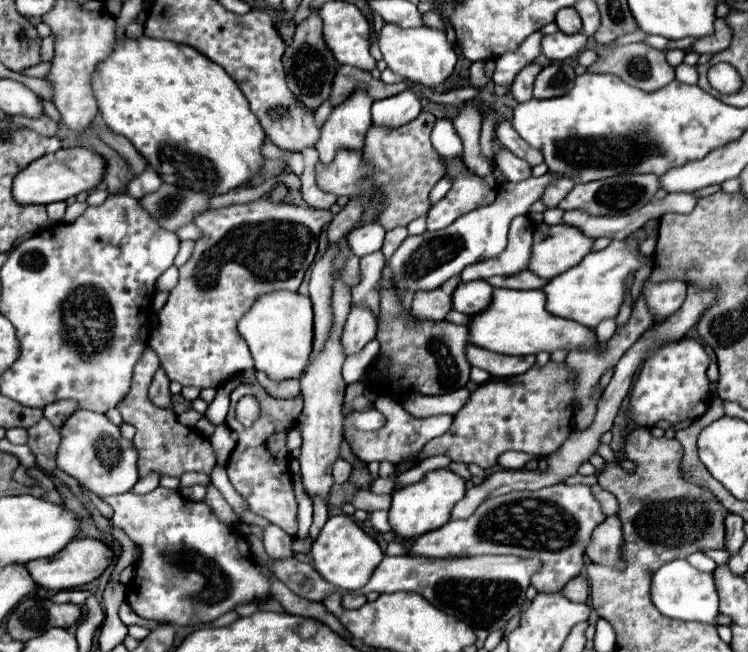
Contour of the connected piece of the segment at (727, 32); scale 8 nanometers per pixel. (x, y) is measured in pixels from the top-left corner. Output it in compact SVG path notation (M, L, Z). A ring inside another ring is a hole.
M716 20L714 22L714 34L712 36L704 36L704 38L698 38L690 48L698 54L714 54L714 52L720 52L724 48L728 48L732 42L732 30L726 26L724 20Z

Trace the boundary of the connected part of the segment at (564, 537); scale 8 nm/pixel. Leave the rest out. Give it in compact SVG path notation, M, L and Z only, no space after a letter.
M548 486L534 492L510 492L488 498L470 518L450 520L442 528L416 538L406 554L426 558L460 558L478 554L512 554L520 558L536 556L544 562L544 568L532 578L532 584L538 592L558 592L582 570L582 554L590 542L592 530L604 518L606 516L592 496L590 486Z

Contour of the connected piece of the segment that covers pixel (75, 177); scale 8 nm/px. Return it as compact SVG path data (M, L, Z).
M82 146L62 148L54 154L42 156L28 164L16 178L14 178L14 198L20 204L52 204L56 200L68 200L80 192L94 190L106 172L106 160Z

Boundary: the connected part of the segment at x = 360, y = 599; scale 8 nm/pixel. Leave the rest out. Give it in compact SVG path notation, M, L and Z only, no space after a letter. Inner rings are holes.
M344 594L342 596L342 606L344 608L360 608L366 602L364 594Z

